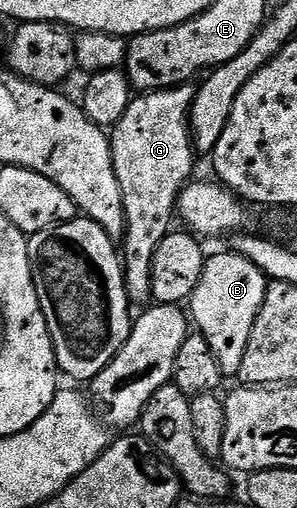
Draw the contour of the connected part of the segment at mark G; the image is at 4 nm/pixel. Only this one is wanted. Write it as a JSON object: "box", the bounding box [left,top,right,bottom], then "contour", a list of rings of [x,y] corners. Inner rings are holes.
{"box":[111,85,195,305],"contour":[[[189,85],[138,94],[130,98],[129,107],[123,113],[123,117],[119,117],[119,121],[111,128],[113,168],[119,181],[119,193],[123,193],[125,210],[125,238],[120,244],[119,254],[125,268],[125,288],[129,294],[130,304],[133,305],[145,305],[150,302],[151,261],[155,261],[155,249],[159,249],[159,241],[163,241],[163,237],[167,237],[174,226],[181,193],[194,178],[195,148],[193,134],[189,131],[189,111],[193,108],[194,94],[194,88]]]}

